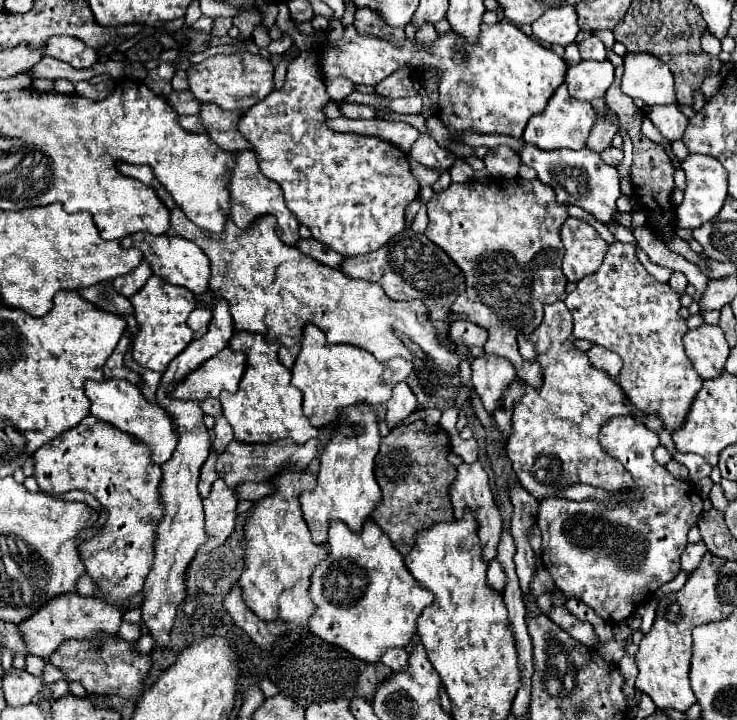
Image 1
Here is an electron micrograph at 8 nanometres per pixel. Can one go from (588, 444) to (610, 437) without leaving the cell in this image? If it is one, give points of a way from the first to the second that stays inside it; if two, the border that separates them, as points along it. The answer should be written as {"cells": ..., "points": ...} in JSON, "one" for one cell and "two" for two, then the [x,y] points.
{"cells":"two","points":[[631,414],[617,416],[605,422],[598,435],[598,439],[602,449],[613,460],[620,462],[624,469],[632,476],[636,484],[635,490]]}

